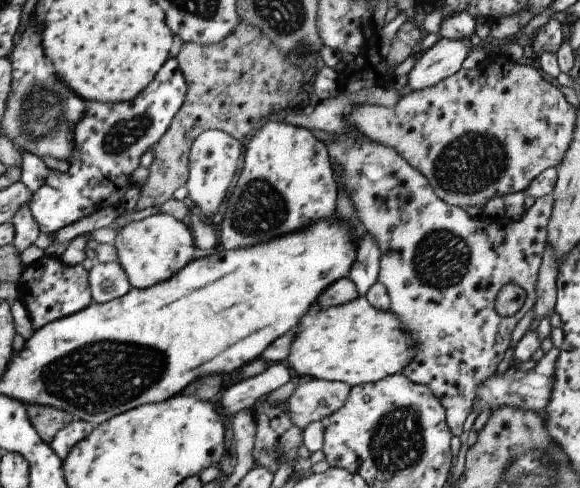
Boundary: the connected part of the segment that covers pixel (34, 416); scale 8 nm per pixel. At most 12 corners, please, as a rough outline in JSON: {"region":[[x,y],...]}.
{"region":[[26,405],[39,438],[51,444],[59,429],[72,421],[68,412]]}

